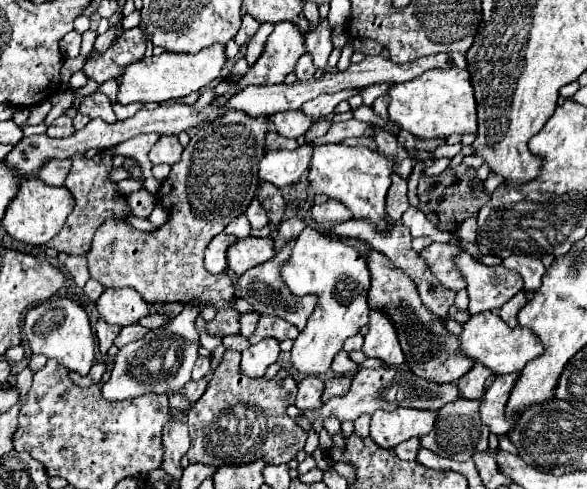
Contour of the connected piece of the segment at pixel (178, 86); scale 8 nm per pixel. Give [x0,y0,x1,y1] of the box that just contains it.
[116,45,226,105]

